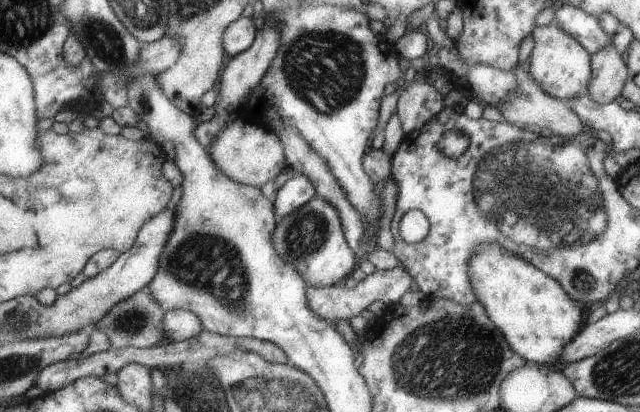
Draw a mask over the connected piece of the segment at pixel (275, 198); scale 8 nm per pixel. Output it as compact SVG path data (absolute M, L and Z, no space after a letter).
M295 173L293 177L286 180L274 192L271 200L273 208L281 217L289 214L293 209L298 209L315 195L315 189L308 177L304 174Z

